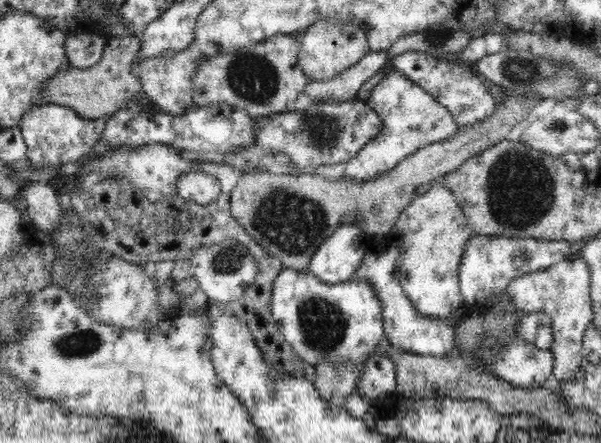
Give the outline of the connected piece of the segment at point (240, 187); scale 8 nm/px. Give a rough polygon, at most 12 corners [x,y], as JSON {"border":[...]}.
{"border":[[492,116],[372,180],[240,173],[231,213],[268,255],[306,271],[344,222],[389,240],[418,186],[529,119]]}

